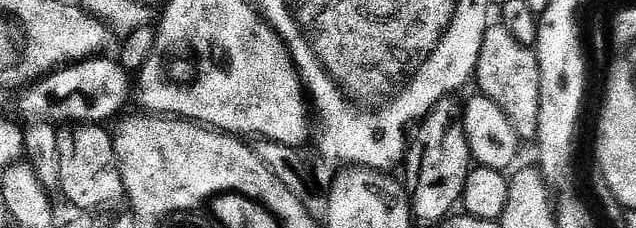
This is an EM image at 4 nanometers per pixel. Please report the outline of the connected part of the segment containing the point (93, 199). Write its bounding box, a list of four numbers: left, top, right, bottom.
[57,123,124,212]

